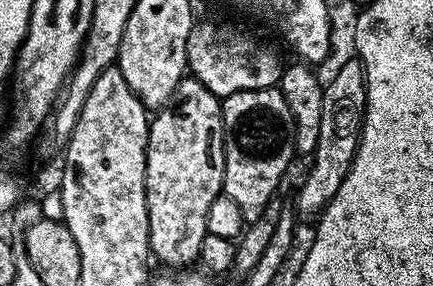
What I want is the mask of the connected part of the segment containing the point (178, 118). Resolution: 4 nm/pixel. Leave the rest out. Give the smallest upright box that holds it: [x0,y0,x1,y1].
[146,76,225,268]

